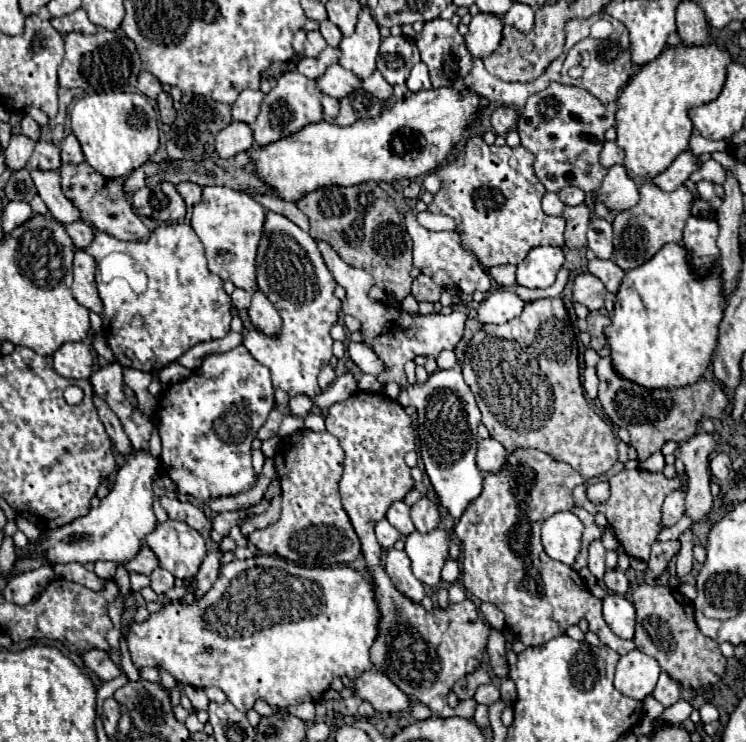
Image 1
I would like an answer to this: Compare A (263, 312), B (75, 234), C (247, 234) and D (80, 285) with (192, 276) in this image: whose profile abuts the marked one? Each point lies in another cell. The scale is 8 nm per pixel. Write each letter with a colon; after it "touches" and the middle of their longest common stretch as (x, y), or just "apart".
A: apart
B: touches (90, 241)
C: touches (204, 253)
D: touches (94, 278)

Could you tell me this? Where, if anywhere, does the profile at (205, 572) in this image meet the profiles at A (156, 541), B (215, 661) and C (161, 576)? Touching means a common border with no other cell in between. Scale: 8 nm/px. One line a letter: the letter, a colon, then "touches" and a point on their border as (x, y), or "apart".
A: touches (200, 565)
B: touches (212, 584)
C: apart

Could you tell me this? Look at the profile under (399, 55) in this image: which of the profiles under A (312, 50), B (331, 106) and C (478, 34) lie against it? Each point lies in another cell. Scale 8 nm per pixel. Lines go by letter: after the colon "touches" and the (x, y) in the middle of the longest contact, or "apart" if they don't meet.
A: apart
B: apart
C: apart

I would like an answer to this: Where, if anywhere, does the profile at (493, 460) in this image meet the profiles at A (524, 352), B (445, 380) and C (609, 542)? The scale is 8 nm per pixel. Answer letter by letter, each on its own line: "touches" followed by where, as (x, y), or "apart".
A: touches (501, 443)
B: touches (475, 458)
C: apart

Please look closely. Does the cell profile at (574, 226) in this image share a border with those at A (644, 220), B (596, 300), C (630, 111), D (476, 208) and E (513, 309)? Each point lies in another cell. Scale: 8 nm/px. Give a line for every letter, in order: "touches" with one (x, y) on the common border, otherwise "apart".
A: apart
B: apart
C: apart
D: touches (564, 229)
E: apart

